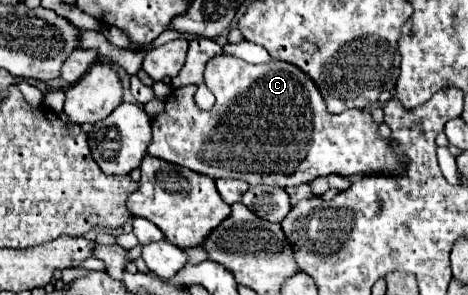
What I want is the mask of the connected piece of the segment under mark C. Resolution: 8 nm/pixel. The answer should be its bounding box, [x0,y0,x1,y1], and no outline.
[148,54,404,186]

